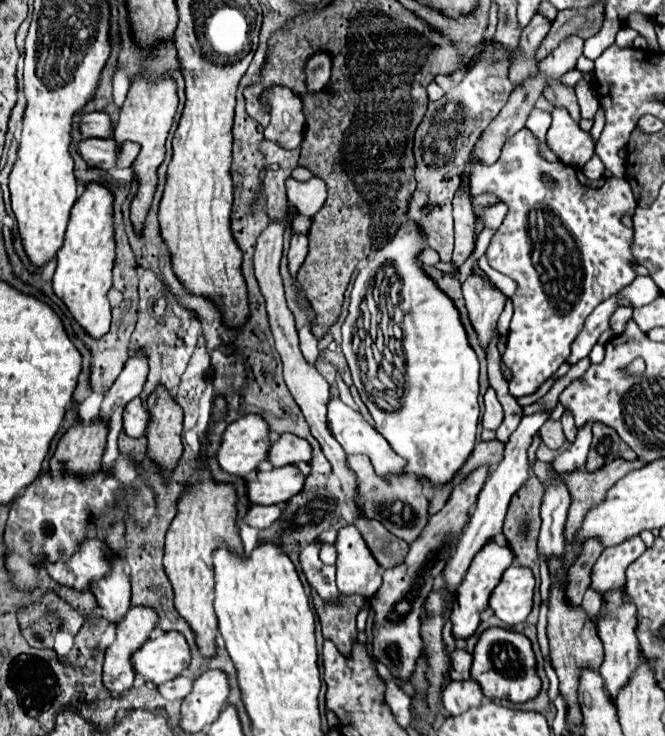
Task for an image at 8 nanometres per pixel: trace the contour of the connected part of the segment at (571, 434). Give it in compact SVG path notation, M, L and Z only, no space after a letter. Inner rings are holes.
M569 410L563 412L563 418L561 418L561 424L563 424L563 430L565 430L565 436L569 442L575 442L575 436L577 436L577 426L573 422L573 414Z

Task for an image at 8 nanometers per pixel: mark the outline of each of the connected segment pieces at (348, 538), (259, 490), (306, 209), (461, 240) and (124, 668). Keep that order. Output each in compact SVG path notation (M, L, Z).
M345 526L339 530L337 542L337 588L341 594L359 594L363 598L371 598L381 586L381 568L377 560L371 558L371 552L355 526Z
M295 466L273 468L269 472L257 472L247 484L247 498L251 504L285 504L297 492L301 492L305 476Z
M293 178L287 180L287 198L303 216L315 216L325 202L325 182L319 178L311 178L307 182L297 182Z
M463 186L457 190L457 196L453 200L453 218L455 218L455 252L453 252L453 272L459 270L459 266L469 258L473 244L475 244L475 216L471 208L471 196L463 194Z
M131 608L117 624L117 636L105 650L103 662L103 684L113 696L121 696L133 688L135 672L129 664L129 654L141 648L153 632L153 624L157 624L157 616L149 608Z

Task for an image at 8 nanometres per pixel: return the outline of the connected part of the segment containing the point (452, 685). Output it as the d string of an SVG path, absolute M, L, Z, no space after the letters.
M475 680L449 682L443 692L443 702L445 702L445 710L449 716L459 716L467 712L469 708L481 706L483 692Z

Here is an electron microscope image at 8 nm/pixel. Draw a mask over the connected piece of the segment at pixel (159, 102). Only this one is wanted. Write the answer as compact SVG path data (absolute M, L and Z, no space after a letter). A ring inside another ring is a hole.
M145 78L135 80L131 84L127 100L121 108L121 118L119 118L119 124L115 130L117 144L121 146L123 142L135 142L141 146L135 162L131 164L135 180L139 184L137 194L131 200L131 224L133 224L135 234L141 234L145 228L145 218L151 208L153 194L157 190L157 168L161 166L161 162L165 158L165 140L171 130L175 110L177 110L177 90L175 90L175 82L171 78L153 82L153 84L149 84Z

